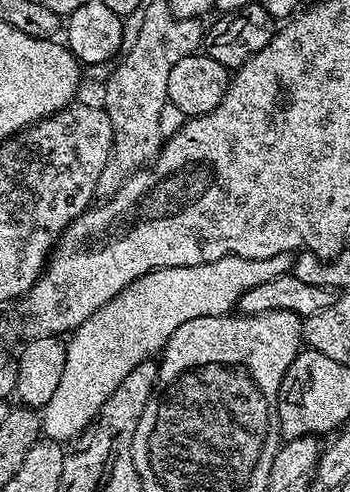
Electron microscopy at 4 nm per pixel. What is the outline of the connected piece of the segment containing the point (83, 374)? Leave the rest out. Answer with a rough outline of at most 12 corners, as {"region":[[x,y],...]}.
{"region":[[294,254],[154,269],[73,330],[43,408],[72,442],[183,323],[223,317]]}

